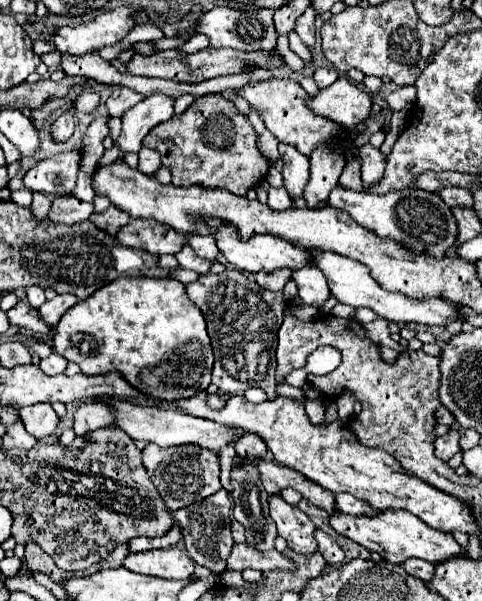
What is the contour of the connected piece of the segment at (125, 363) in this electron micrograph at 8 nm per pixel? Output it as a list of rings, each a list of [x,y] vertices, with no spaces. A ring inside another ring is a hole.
[[[122,277],[98,289],[84,303],[74,305],[62,315],[54,333],[54,349],[64,359],[76,363],[84,375],[122,375],[134,389],[156,401],[178,401],[194,397],[210,385],[212,347],[206,323],[198,307],[188,299],[186,289],[176,279],[130,279]]]

